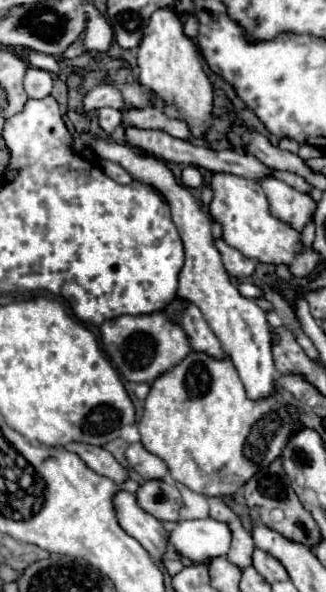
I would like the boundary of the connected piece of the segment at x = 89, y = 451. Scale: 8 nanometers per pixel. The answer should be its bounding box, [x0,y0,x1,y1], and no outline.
[62,443,128,483]

